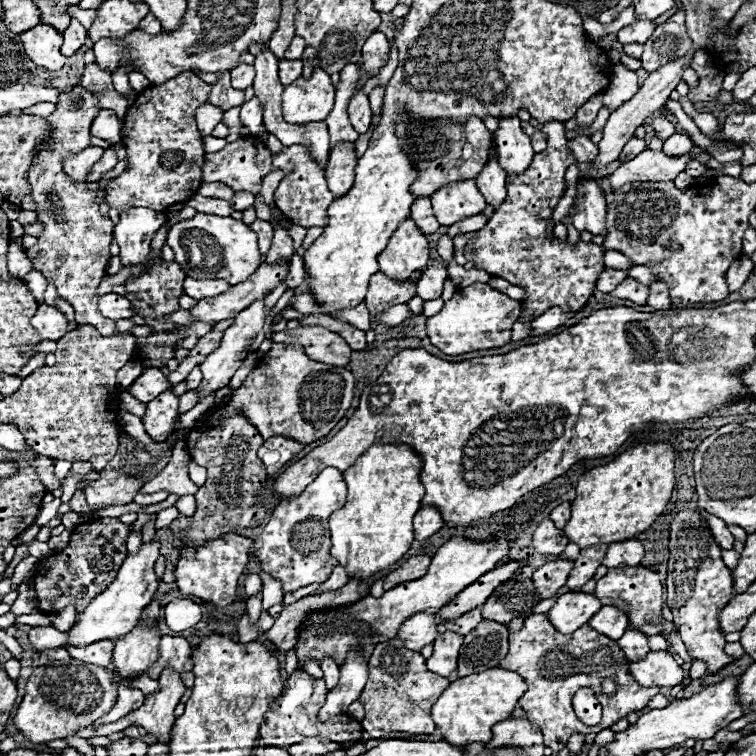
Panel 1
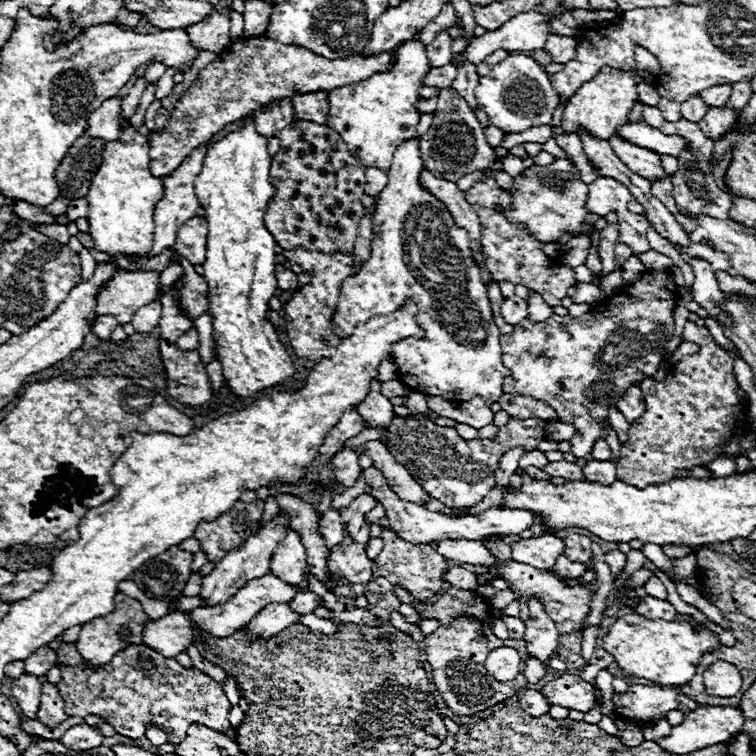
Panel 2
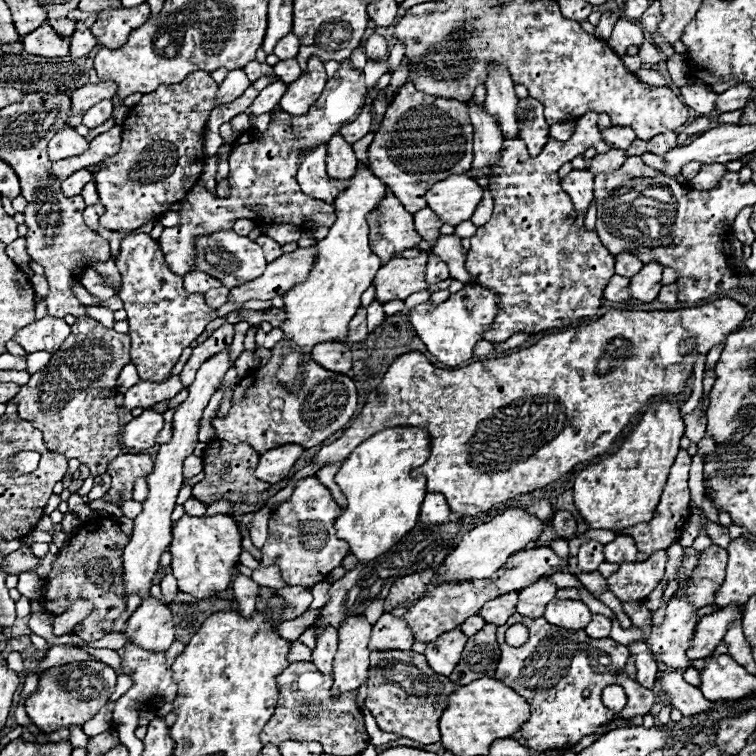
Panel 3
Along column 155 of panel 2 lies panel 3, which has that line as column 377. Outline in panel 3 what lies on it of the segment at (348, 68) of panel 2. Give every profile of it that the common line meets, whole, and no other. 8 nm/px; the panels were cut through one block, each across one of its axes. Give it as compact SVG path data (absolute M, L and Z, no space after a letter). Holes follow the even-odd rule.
M406 82L384 114L382 126L370 144L368 160L374 174L388 184L402 206L410 214L418 212L422 206L426 206L424 194L434 182L448 178L450 174L462 174L470 170L472 130L468 106L458 100L422 94L412 82ZM456 122L460 122L460 126Z

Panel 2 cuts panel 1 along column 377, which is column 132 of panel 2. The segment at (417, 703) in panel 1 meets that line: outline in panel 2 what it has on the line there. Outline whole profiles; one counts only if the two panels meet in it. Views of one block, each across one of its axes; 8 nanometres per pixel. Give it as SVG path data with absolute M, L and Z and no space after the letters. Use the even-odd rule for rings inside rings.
M58 638L50 648L58 648L58 666L62 668L58 690L64 700L64 710L70 716L84 718L88 714L102 714L118 734L134 740L144 736L146 722L156 722L172 744L182 742L190 722L202 722L220 734L230 732L232 740L236 736L236 728L228 722L230 702L222 684L214 682L198 668L184 668L174 658L162 658L148 646L138 644L116 654L112 664L88 670L82 668L82 658L74 644L62 644L62 638Z

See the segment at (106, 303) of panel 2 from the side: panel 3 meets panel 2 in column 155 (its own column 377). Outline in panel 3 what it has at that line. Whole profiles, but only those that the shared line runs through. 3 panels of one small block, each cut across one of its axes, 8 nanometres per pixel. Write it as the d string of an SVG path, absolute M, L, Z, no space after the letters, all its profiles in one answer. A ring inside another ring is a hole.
M422 252L418 258L392 258L384 264L374 278L376 300L380 304L390 300L406 300L410 294L426 290L426 262L428 252Z

